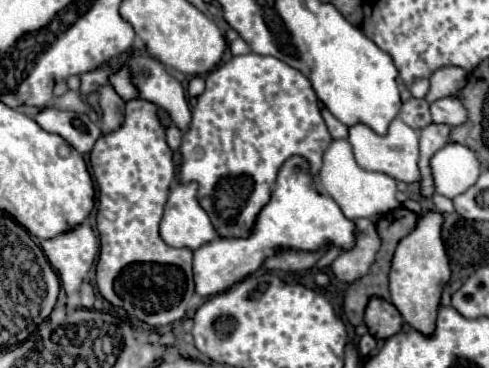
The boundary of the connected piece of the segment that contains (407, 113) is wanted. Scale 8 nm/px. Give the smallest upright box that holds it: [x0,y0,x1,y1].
[399,98,433,130]

